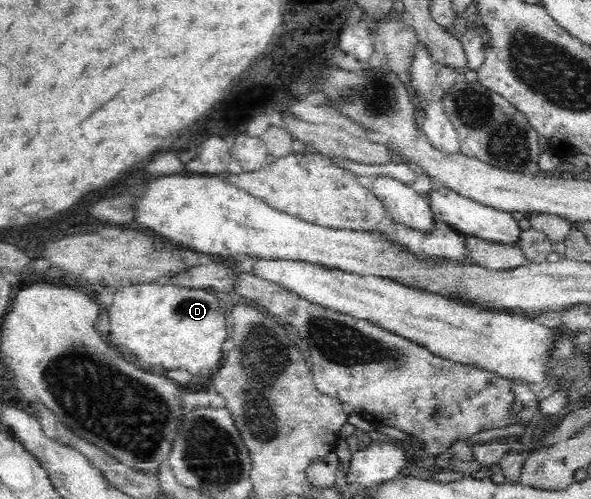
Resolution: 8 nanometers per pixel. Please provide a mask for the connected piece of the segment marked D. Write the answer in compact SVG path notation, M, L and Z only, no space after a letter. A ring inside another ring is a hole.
M156 283L139 284L139 285L127 285L126 287L119 287L113 298L113 303L108 307L109 322L111 328L111 335L118 338L118 344L126 346L130 352L134 352L138 356L138 360L146 362L150 366L164 366L168 370L160 370L161 372L168 372L169 370L180 369L191 372L192 374L202 374L208 372L213 368L220 366L225 354L223 352L223 344L226 342L228 335L228 328L226 328L226 314L220 312L220 301L215 291L207 289L195 289L188 287L179 287L176 285L166 285Z

